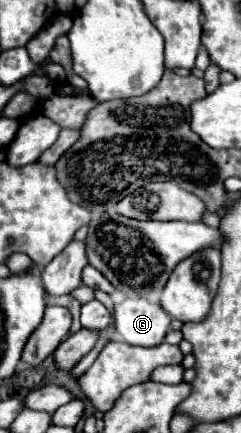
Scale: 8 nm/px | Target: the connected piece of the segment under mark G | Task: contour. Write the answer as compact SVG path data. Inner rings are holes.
M126 297L114 305L116 333L122 341L140 347L160 345L168 333L172 317L160 303L152 303L144 297Z

